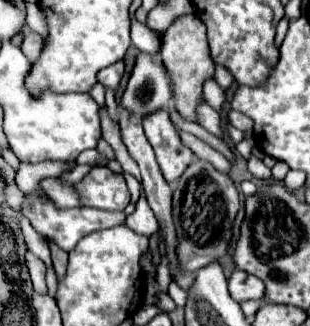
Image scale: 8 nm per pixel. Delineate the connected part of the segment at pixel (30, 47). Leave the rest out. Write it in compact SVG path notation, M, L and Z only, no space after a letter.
M27 24L21 26L19 34L23 36L23 42L21 42L21 50L23 50L23 54L25 54L31 62L35 62L35 60L37 60L37 54L41 52L41 46L43 46L41 36L35 34Z

